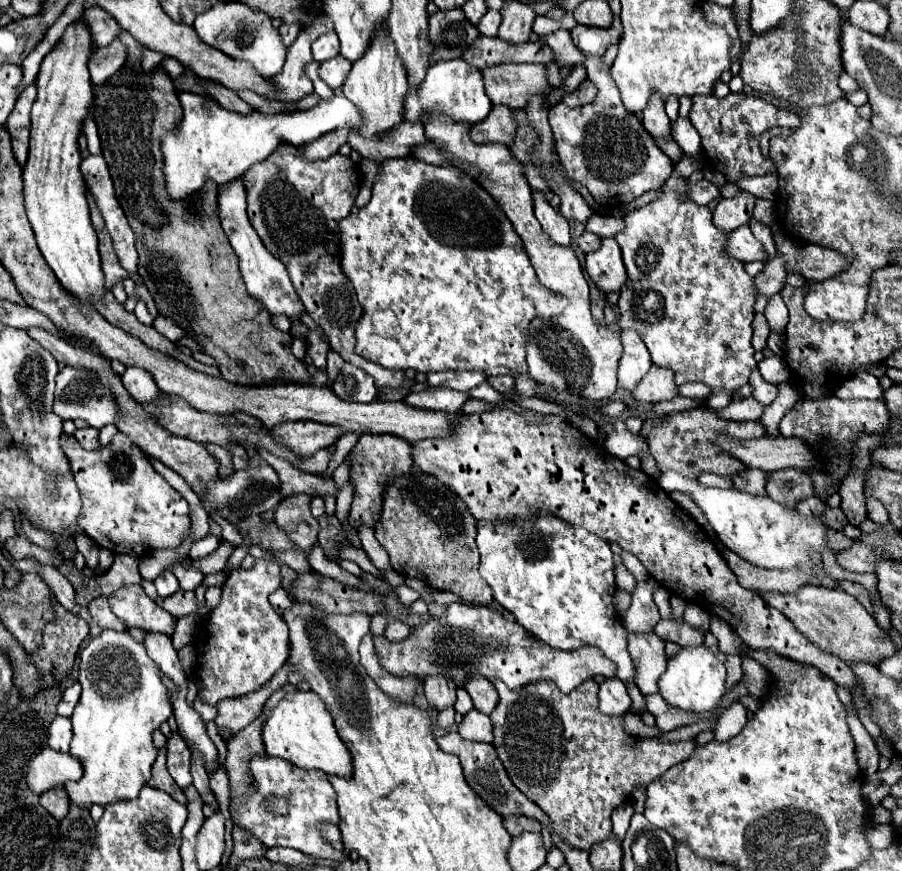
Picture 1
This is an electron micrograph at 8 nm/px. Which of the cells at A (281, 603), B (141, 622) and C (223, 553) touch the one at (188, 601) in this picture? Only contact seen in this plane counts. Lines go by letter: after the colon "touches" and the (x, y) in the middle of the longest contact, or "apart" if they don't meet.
A: apart
B: touches (166, 610)
C: apart

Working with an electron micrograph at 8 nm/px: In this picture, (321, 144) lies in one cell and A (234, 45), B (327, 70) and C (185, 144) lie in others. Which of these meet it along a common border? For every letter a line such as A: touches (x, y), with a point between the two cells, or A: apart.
A: apart
B: apart
C: touches (328, 132)

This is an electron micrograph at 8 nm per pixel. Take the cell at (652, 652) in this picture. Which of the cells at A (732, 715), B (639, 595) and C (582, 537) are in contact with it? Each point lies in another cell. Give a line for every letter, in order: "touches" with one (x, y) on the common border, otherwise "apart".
A: apart
B: touches (640, 633)
C: touches (630, 658)

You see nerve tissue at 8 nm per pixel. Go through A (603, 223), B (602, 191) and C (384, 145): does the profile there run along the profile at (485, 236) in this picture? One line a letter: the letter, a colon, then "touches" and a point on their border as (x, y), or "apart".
A: apart
B: apart
C: touches (396, 157)

